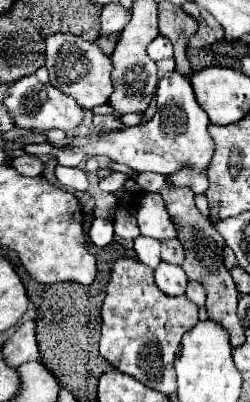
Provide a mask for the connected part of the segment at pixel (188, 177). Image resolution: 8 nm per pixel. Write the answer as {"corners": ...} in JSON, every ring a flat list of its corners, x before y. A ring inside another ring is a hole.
{"corners":[[183,166,183,168,177,170,175,174,167,176,167,180,169,180,171,188,181,188,181,186,185,186,185,188,191,188,195,194,203,194,203,192,207,190,207,186,209,186,207,174,205,174,203,170,193,170,193,168,189,168,189,166]]}

